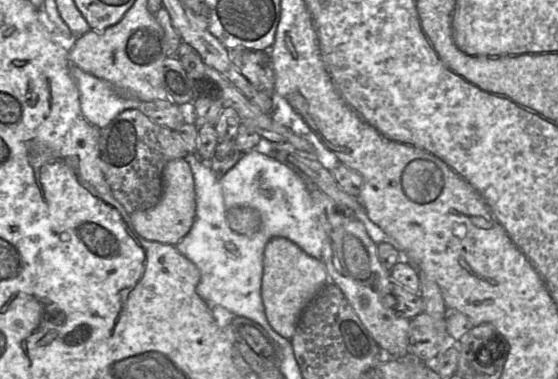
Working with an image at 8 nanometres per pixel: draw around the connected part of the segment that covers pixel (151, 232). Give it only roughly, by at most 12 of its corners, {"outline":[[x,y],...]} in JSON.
{"outline":[[185,158],[162,173],[159,203],[129,214],[135,232],[176,245],[196,214]]}

